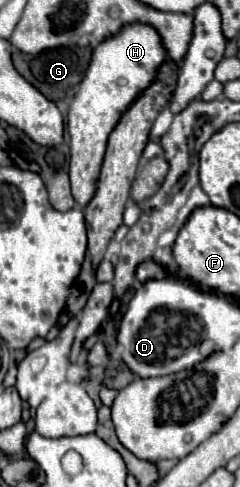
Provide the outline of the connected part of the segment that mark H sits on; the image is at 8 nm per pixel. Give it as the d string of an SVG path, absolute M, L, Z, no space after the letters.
M143 23L125 25L115 37L103 41L91 57L89 69L71 99L67 115L67 132L71 137L71 193L75 201L85 207L97 189L97 179L105 155L107 137L117 125L121 113L137 99L137 95L151 85L159 65L167 59L157 31Z

